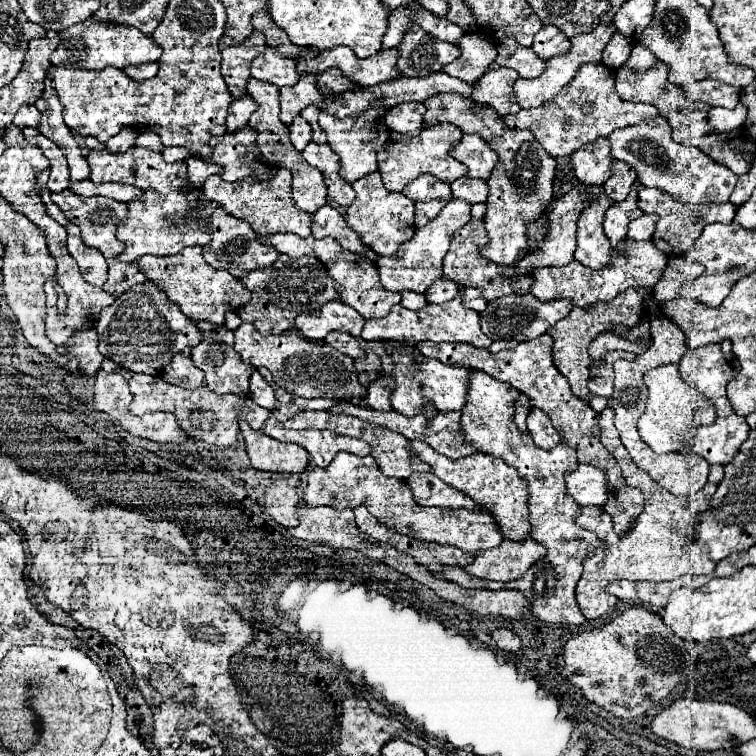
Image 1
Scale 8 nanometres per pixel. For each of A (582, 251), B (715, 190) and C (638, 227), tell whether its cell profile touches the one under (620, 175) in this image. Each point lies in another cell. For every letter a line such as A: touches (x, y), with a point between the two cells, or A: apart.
A: touches (605, 194)
B: touches (629, 165)
C: apart

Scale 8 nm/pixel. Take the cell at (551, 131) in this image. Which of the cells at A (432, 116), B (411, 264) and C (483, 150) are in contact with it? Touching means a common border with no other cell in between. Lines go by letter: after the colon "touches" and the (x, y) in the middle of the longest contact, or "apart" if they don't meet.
A: touches (533, 137)
B: apart
C: apart

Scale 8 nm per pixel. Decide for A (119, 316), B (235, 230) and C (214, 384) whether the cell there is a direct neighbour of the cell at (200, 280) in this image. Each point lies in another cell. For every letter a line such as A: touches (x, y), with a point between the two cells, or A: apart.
A: touches (172, 301)
B: touches (216, 267)
C: touches (211, 322)

